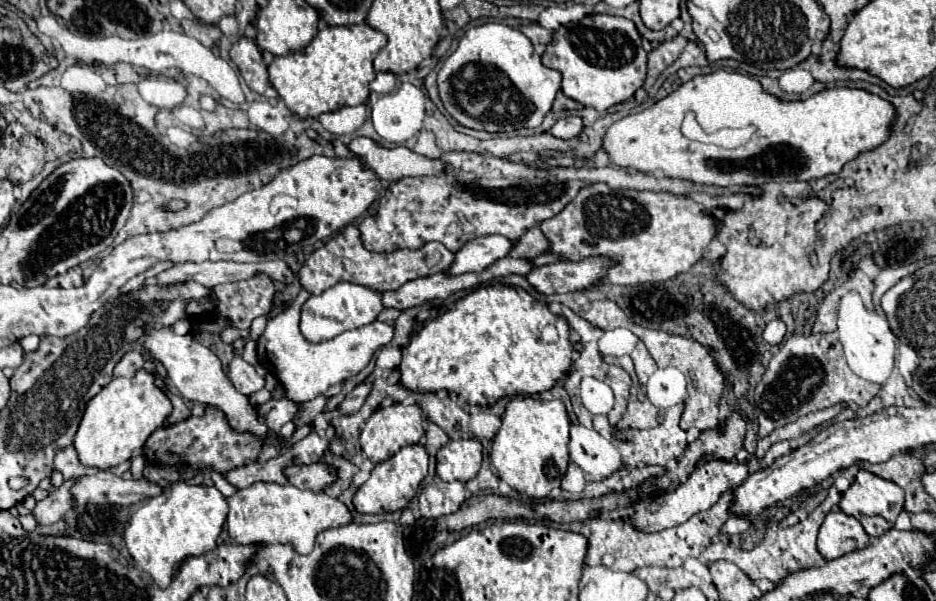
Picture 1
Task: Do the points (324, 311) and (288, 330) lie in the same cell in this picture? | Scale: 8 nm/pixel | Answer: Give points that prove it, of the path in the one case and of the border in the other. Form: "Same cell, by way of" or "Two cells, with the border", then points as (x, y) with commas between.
Two cells, with the border (311, 295), (298, 313), (300, 331), (306, 338), (306, 341), (310, 341), (310, 343), (328, 341)

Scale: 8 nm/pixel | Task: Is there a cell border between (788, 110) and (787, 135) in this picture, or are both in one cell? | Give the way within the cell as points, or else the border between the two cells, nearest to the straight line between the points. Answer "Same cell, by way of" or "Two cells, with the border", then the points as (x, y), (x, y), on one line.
Same cell, by way of (788, 123)

